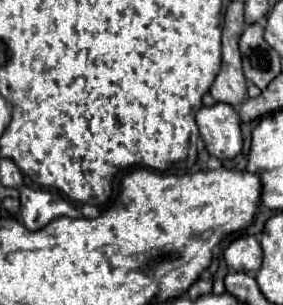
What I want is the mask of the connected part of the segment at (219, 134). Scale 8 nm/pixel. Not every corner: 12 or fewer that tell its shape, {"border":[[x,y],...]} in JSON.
{"border":[[231,105],[201,107],[205,147],[225,161],[241,153],[241,119]]}

